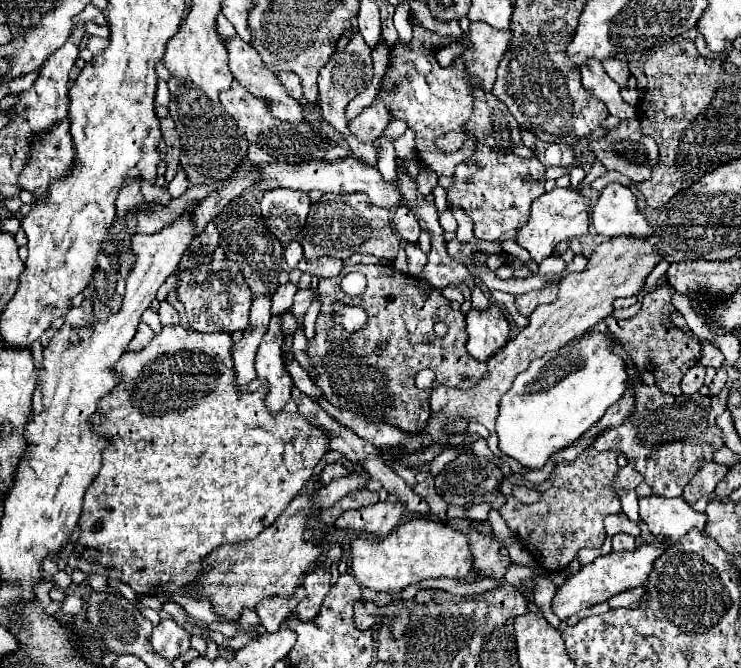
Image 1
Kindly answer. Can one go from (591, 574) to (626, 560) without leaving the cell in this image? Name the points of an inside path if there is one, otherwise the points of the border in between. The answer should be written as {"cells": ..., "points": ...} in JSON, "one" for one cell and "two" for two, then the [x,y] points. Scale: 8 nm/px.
{"cells":"one","points":[[606,561]]}

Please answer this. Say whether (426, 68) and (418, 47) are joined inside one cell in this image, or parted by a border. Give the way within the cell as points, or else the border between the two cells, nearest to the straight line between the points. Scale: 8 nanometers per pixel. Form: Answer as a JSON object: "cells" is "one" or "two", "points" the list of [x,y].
{"cells":"one","points":[[420,58]]}

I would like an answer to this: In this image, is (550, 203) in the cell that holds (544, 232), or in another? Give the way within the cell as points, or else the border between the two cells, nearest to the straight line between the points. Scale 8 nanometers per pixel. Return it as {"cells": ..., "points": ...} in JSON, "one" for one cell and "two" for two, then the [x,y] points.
{"cells":"one","points":[[543,232]]}

